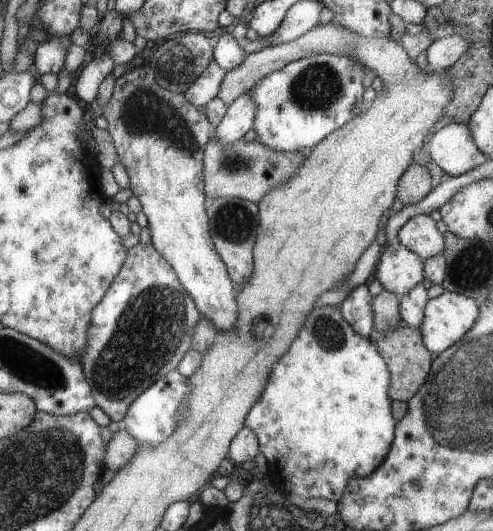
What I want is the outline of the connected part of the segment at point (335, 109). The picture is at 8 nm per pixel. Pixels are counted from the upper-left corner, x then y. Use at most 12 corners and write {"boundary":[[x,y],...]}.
{"boundary":[[326,52],[248,91],[256,139],[313,148],[364,110],[358,62]]}

